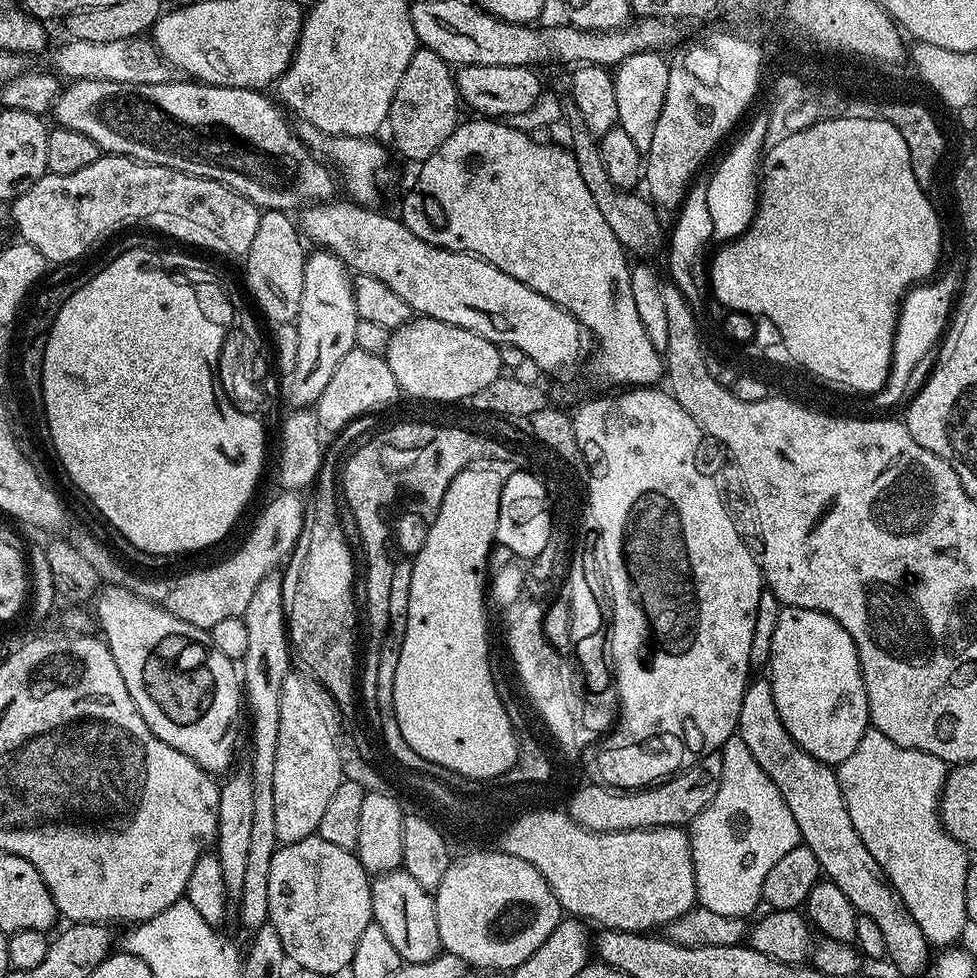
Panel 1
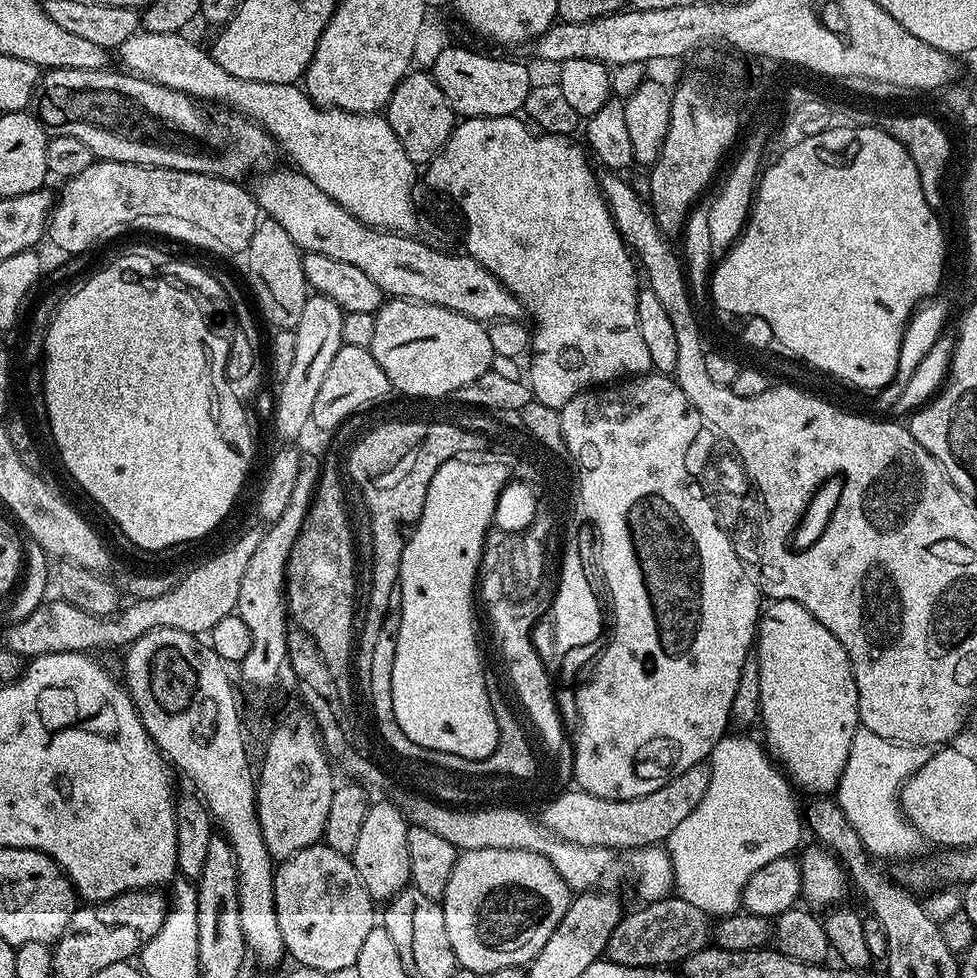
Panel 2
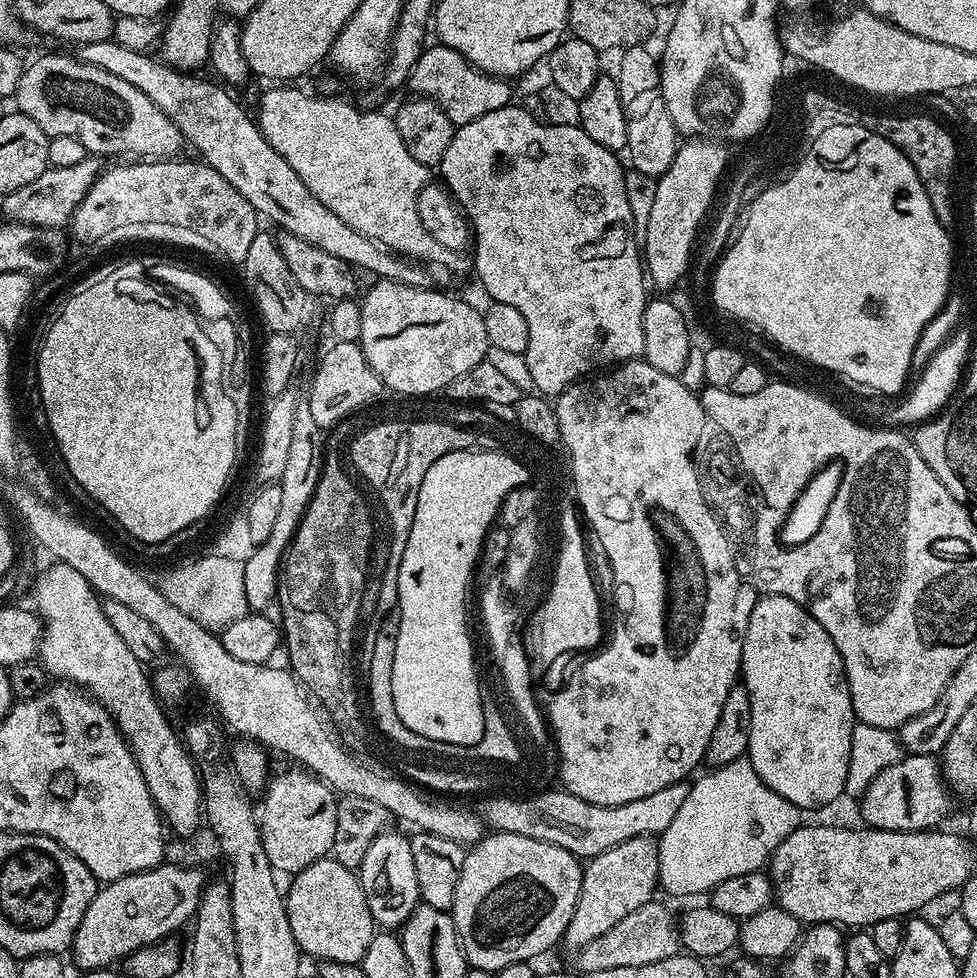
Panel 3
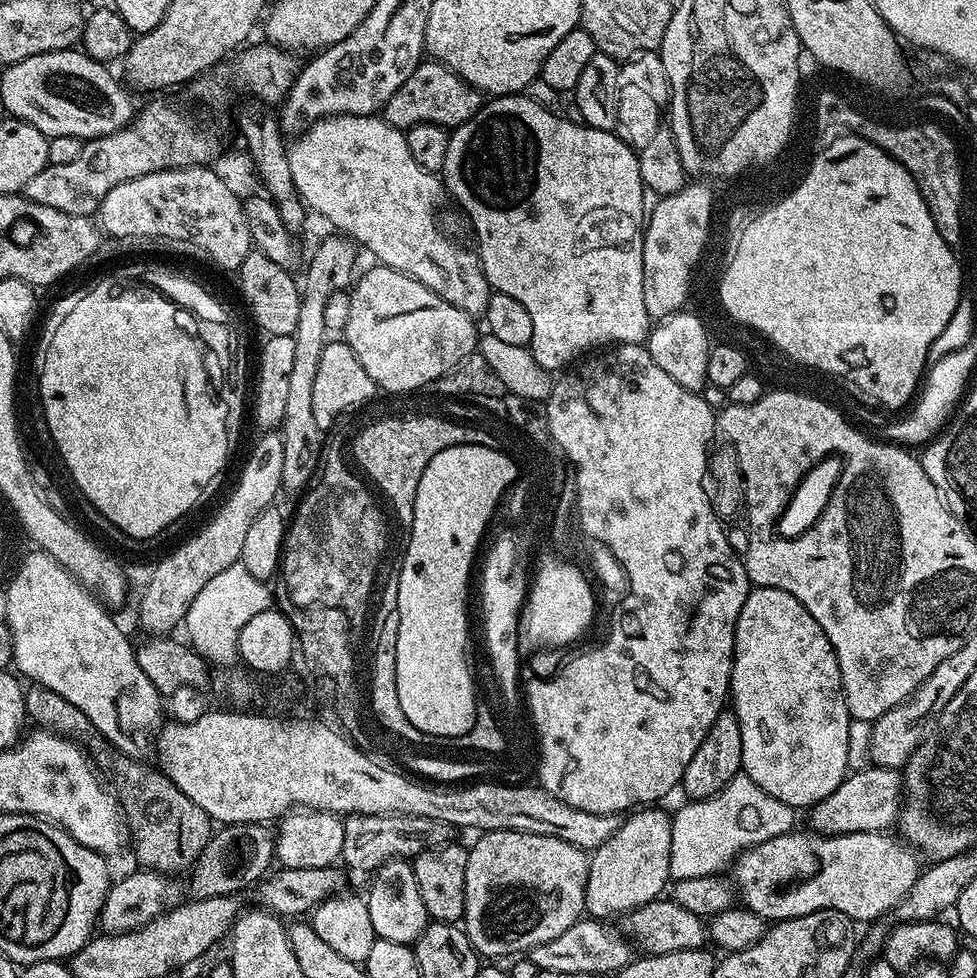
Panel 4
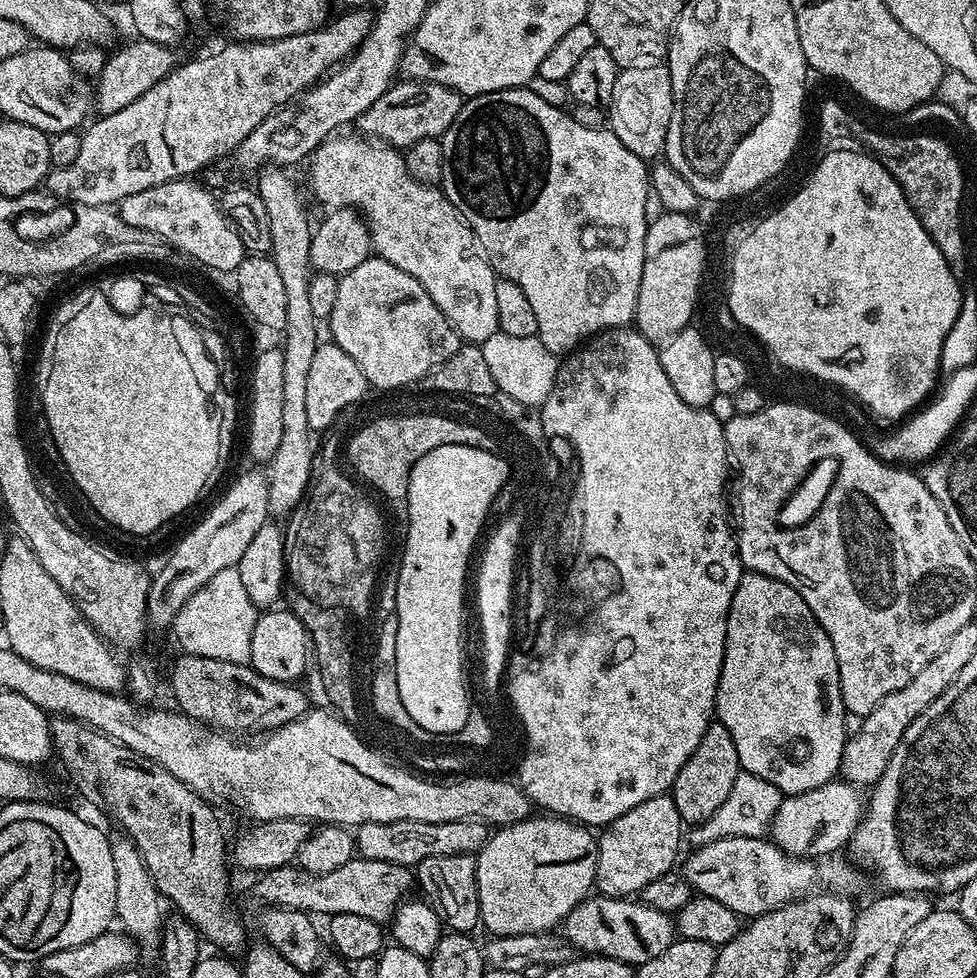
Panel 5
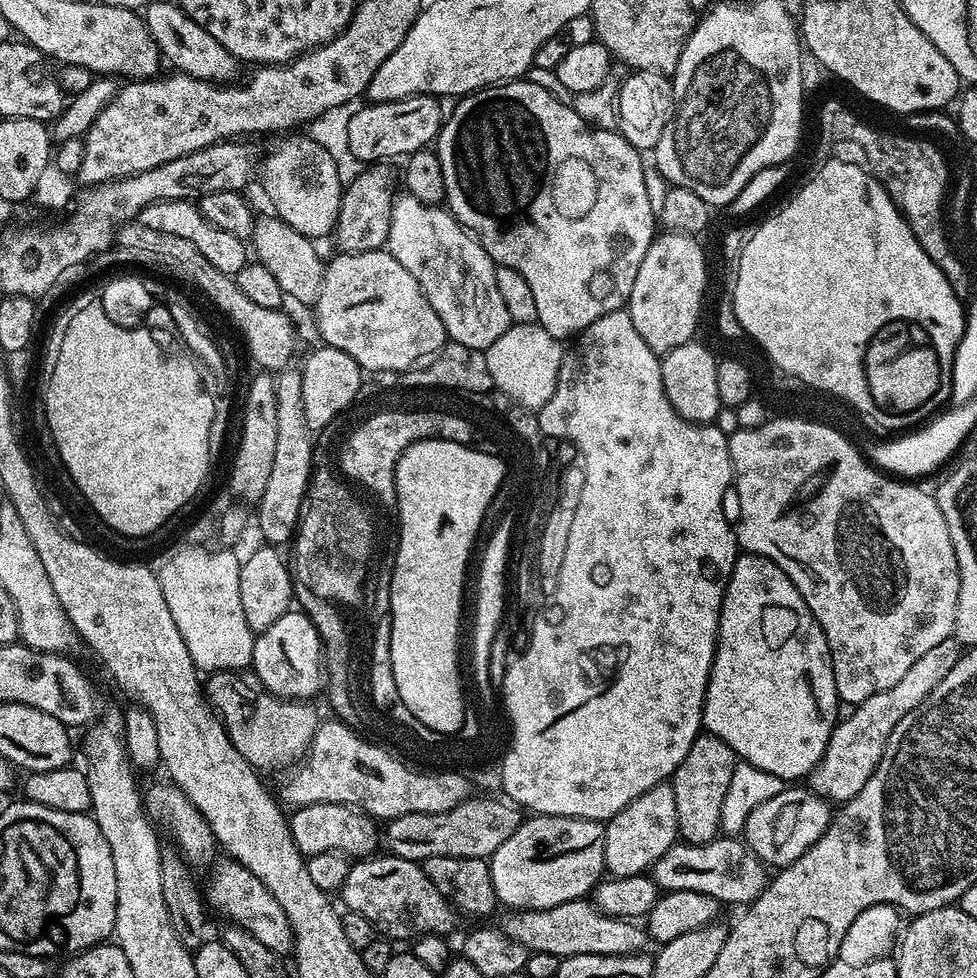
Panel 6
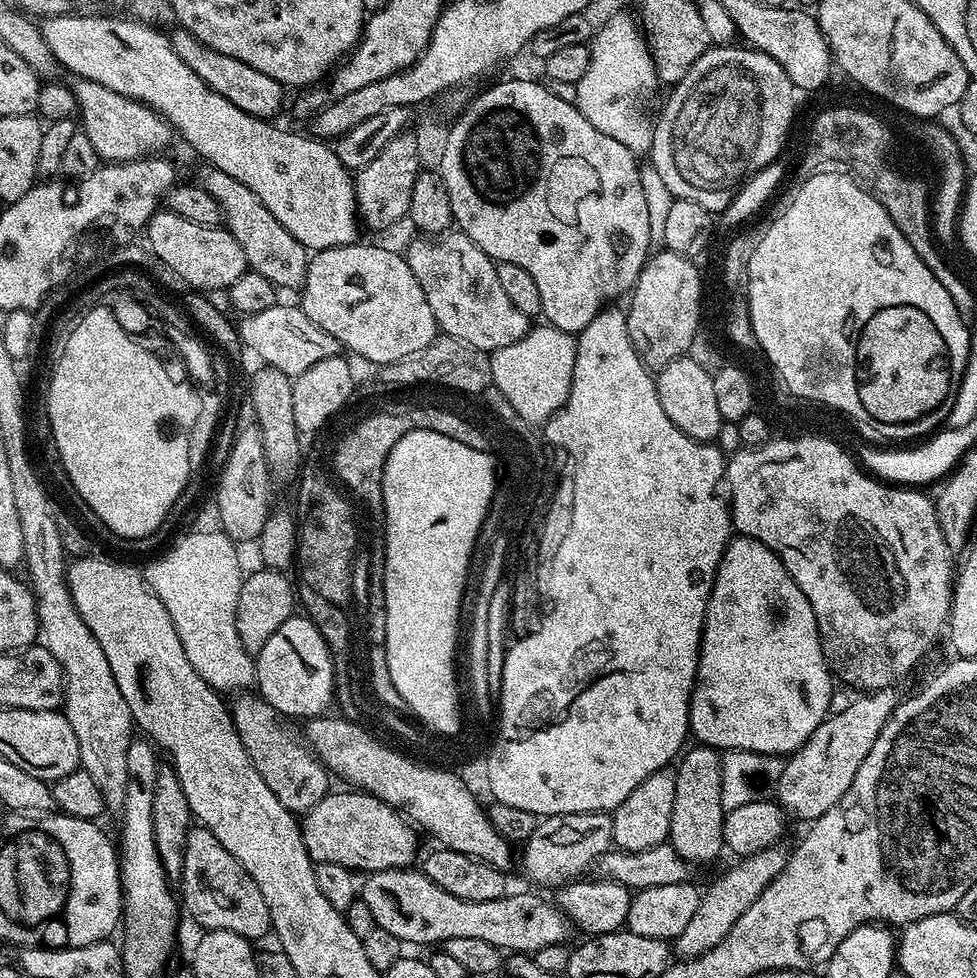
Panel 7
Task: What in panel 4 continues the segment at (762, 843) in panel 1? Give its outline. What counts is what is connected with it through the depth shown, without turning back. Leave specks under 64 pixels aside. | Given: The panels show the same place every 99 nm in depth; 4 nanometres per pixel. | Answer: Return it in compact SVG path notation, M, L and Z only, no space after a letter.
M743 774L734 777L730 783L718 793L717 796L711 796L708 800L688 800L684 802L677 812L671 813L672 829L670 830L670 877L673 881L681 880L682 878L702 878L703 876L715 876L725 871L724 867L731 865L740 853L748 848L758 846L762 842L766 842L770 838L778 838L782 834L793 831L797 813L790 806L786 806L786 802L778 802L778 798L770 798L770 794L766 794L766 790L762 790L762 786L758 786L751 778Z

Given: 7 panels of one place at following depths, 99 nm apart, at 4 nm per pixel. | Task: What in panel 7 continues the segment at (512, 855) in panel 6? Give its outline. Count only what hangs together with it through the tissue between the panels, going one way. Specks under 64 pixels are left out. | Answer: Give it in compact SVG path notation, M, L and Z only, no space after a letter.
M581 810L578 814L546 816L537 823L534 834L523 841L524 872L534 883L549 884L556 890L583 877L587 873L584 871L589 871L596 859L612 847L612 818L607 811Z

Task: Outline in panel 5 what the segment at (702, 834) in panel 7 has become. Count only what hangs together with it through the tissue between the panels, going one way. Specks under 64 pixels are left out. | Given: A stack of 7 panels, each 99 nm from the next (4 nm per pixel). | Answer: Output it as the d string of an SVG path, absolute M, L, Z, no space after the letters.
M719 722L709 723L706 734L700 736L690 758L686 758L683 766L676 769L676 777L670 785L670 795L674 806L678 806L681 821L688 826L705 824L718 806L730 798L730 790L734 790L734 782L741 775L738 750L734 747L734 738L730 738L730 730Z

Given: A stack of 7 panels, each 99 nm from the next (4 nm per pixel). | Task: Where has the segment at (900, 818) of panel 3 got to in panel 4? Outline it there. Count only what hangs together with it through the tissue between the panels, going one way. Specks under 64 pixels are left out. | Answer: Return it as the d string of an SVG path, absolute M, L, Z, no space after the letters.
M869 766L845 776L843 782L822 802L813 804L811 831L826 836L851 832L884 832L897 823L902 803L902 776L895 768Z

